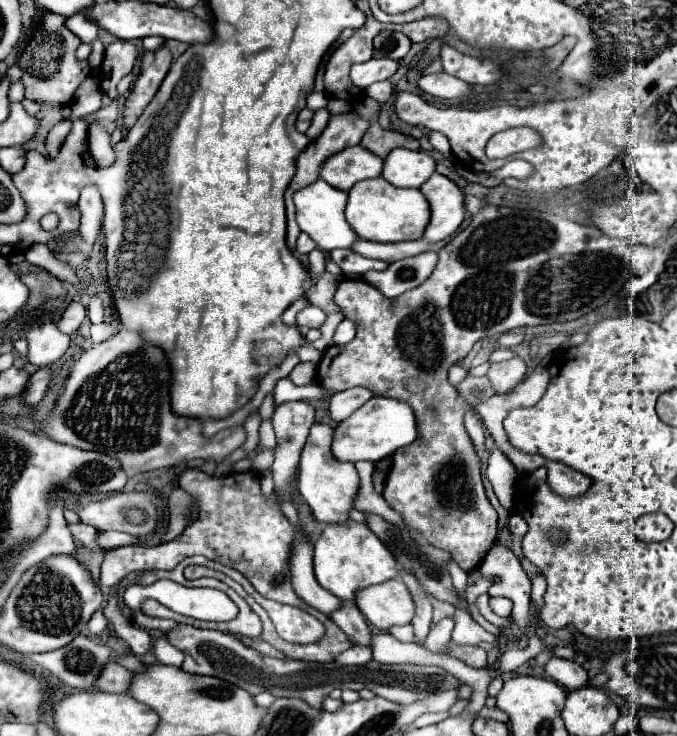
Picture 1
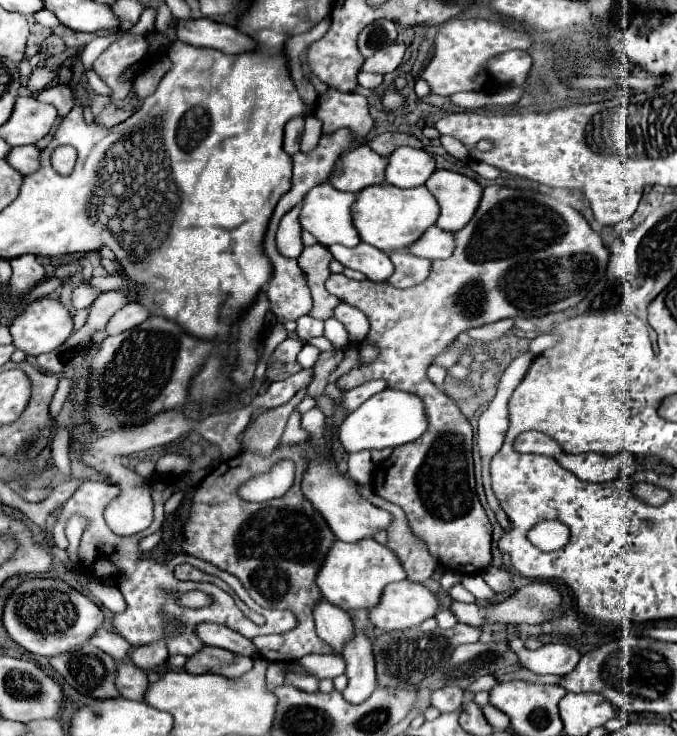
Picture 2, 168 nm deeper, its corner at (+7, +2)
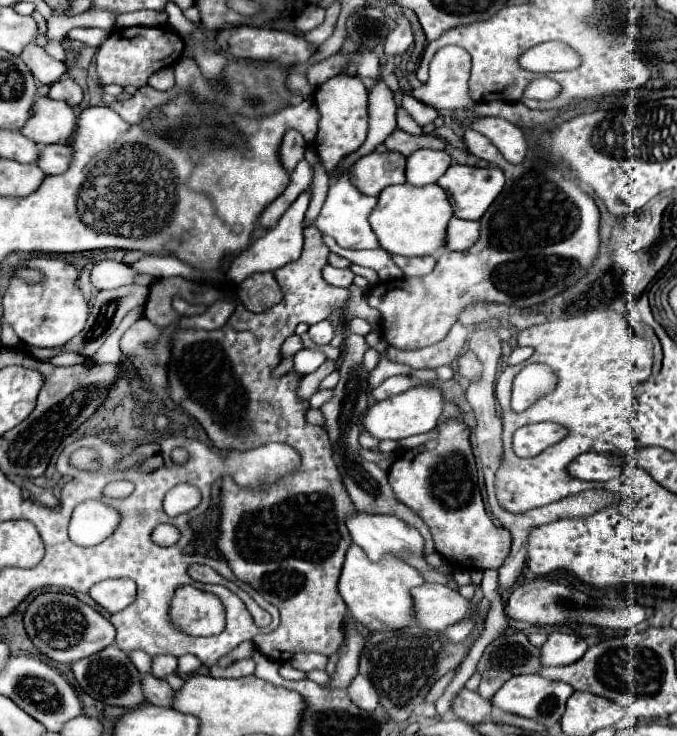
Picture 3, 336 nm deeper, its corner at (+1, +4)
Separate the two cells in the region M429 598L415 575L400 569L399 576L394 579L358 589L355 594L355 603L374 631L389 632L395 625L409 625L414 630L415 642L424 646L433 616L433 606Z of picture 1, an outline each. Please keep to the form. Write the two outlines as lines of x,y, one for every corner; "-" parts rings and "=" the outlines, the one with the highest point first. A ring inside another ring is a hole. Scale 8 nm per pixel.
400,569
399,577
406,584
415,606
415,615
409,626
414,630
415,642
424,646
425,639
431,629
433,616
433,606
429,600
430,597
424,592
424,588
420,586
420,582
416,580
414,574
=
399,576
358,589
355,603
377,632
389,632
395,625
409,625
415,615
411,594

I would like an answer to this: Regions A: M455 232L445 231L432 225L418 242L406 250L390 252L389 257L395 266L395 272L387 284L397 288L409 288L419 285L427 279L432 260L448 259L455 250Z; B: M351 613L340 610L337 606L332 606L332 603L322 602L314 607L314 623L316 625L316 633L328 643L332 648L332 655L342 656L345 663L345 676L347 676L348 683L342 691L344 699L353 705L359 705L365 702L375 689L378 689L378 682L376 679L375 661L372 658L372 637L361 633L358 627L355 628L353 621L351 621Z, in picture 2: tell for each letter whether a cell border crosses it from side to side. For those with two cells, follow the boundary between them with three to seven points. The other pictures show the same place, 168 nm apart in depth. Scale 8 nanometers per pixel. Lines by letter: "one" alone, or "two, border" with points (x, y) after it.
A: two, border (405, 250), (418, 256), (431, 260)
B: two, border (357, 629), (353, 638), (342, 649), (342, 655)

